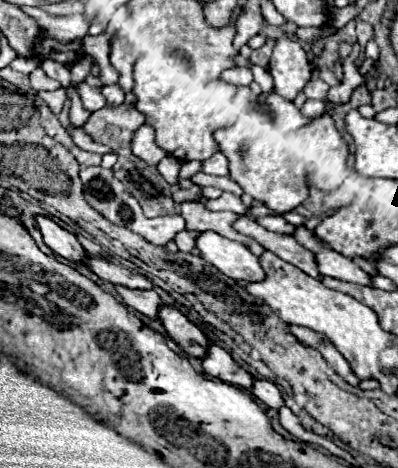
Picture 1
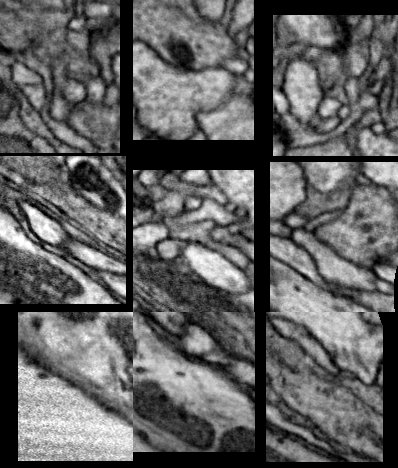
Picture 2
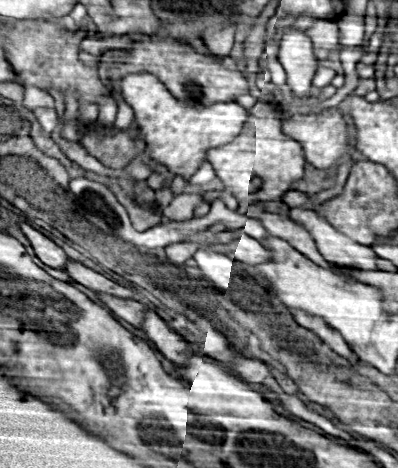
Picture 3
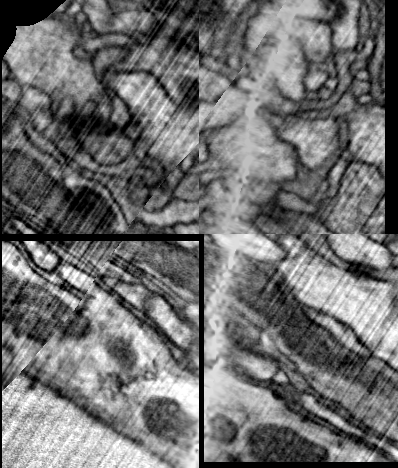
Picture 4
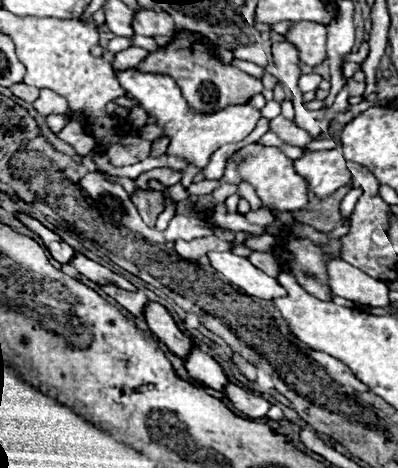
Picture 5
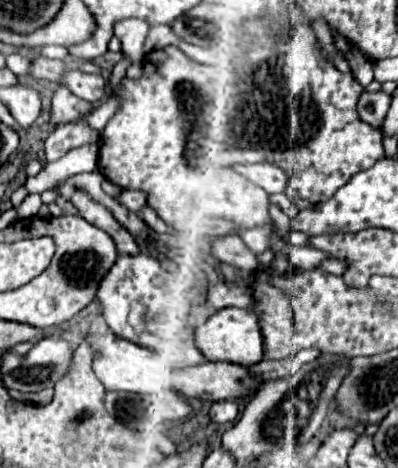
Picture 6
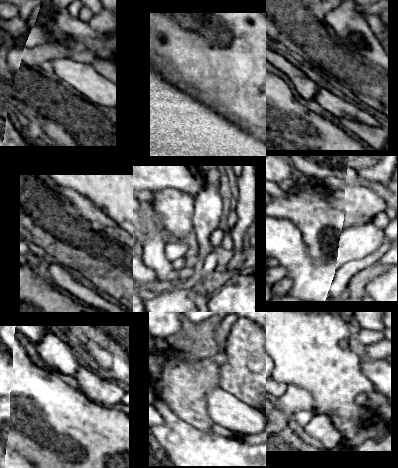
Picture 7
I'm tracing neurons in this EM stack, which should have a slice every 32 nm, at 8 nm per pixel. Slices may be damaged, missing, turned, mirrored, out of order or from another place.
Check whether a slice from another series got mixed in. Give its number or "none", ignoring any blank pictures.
6

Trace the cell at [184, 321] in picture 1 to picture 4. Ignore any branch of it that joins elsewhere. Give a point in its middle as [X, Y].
[184, 336]

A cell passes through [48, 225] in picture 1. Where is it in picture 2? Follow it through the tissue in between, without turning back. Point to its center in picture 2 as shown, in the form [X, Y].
[52, 233]

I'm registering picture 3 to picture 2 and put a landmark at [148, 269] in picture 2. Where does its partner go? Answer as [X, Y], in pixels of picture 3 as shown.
[158, 273]

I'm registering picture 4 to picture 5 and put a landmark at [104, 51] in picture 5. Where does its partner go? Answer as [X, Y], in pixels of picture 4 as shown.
[87, 51]

